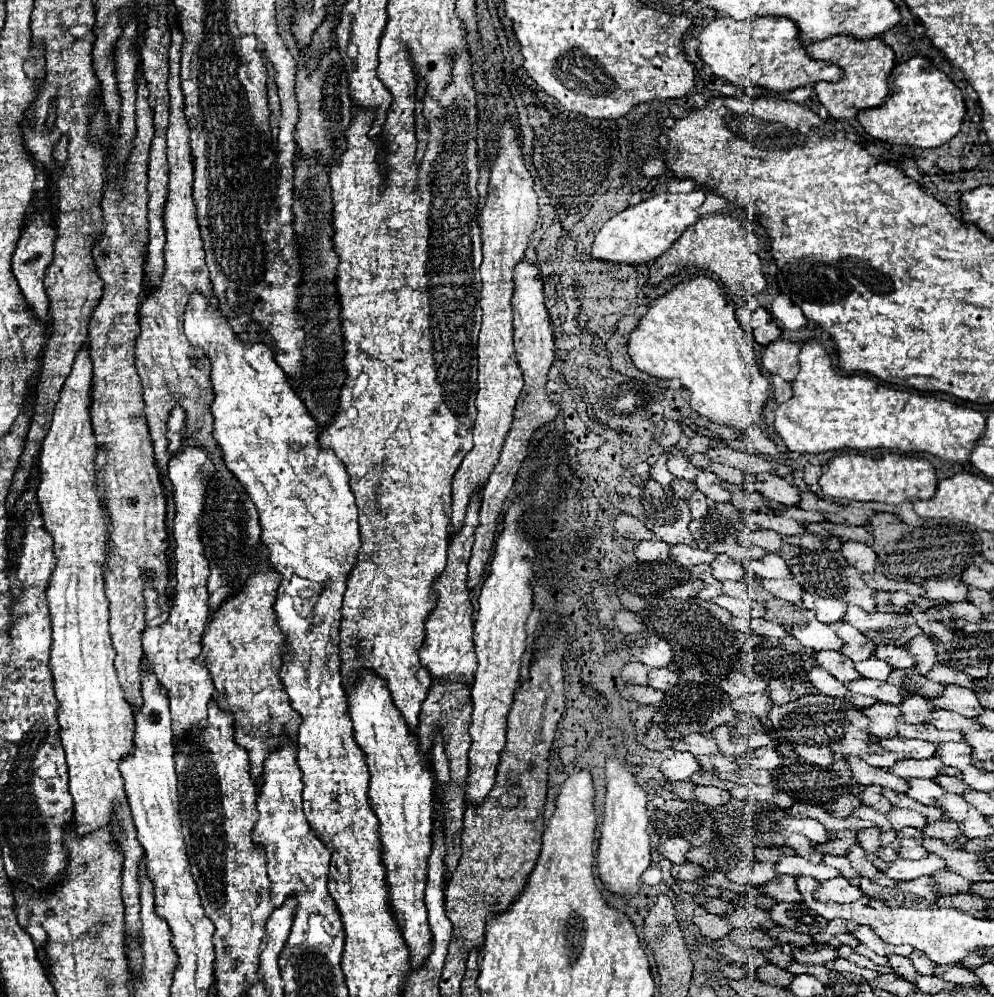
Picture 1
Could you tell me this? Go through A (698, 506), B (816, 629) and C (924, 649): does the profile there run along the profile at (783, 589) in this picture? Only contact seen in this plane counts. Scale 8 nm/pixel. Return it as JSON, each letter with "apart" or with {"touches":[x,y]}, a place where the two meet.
{"A":"apart","B":{"touches":[789,601]},"C":"apart"}

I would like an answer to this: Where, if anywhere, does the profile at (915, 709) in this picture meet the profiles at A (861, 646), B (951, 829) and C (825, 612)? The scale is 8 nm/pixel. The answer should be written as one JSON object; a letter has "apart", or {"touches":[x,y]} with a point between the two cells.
{"A":"apart","B":"apart","C":"apart"}

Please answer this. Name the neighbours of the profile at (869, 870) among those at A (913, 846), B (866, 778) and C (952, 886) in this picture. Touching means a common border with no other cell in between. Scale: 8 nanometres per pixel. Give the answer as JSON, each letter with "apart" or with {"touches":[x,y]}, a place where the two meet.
{"A":"apart","B":"apart","C":"apart"}

